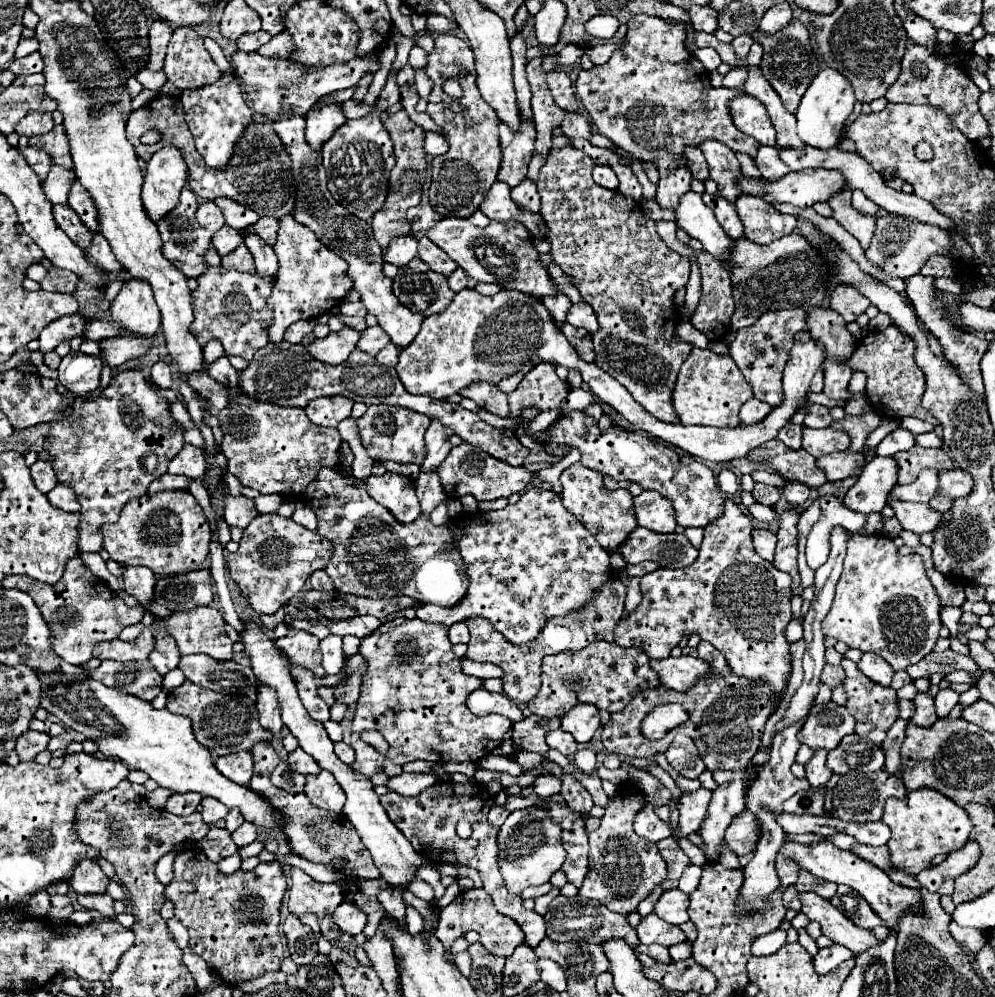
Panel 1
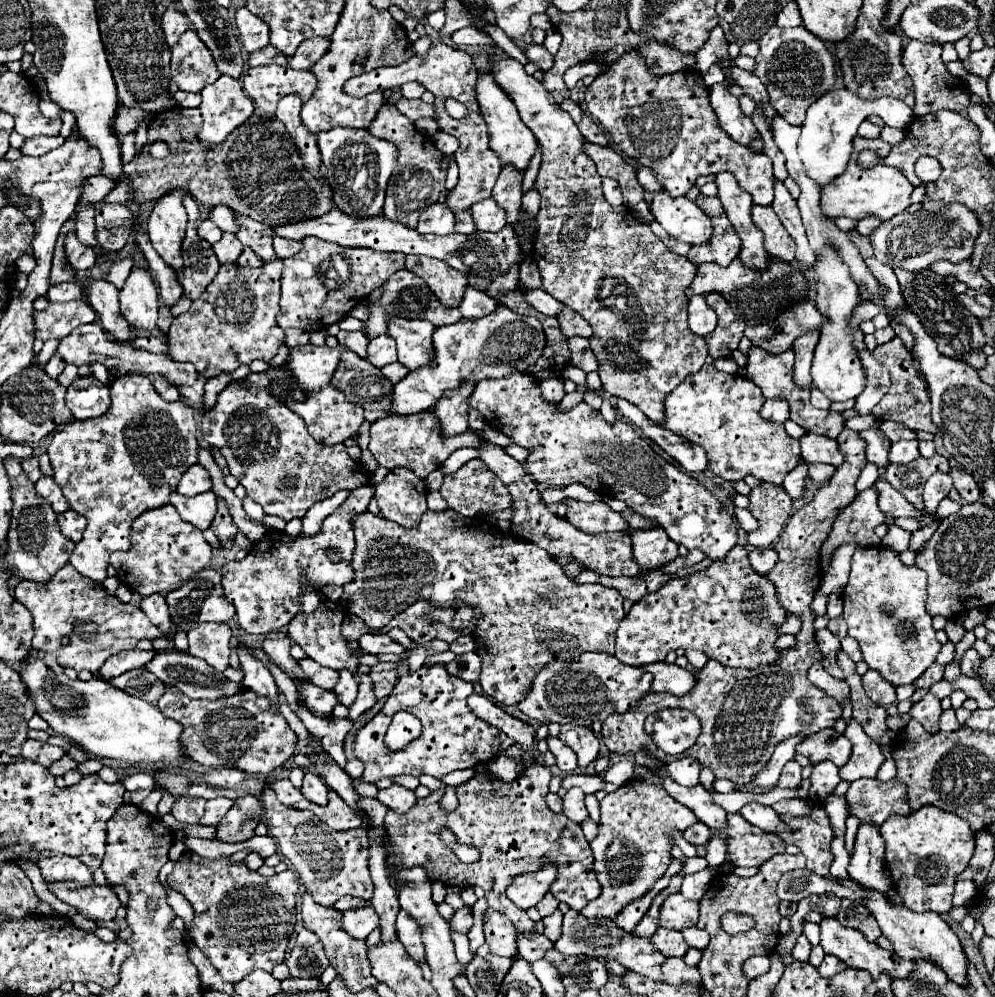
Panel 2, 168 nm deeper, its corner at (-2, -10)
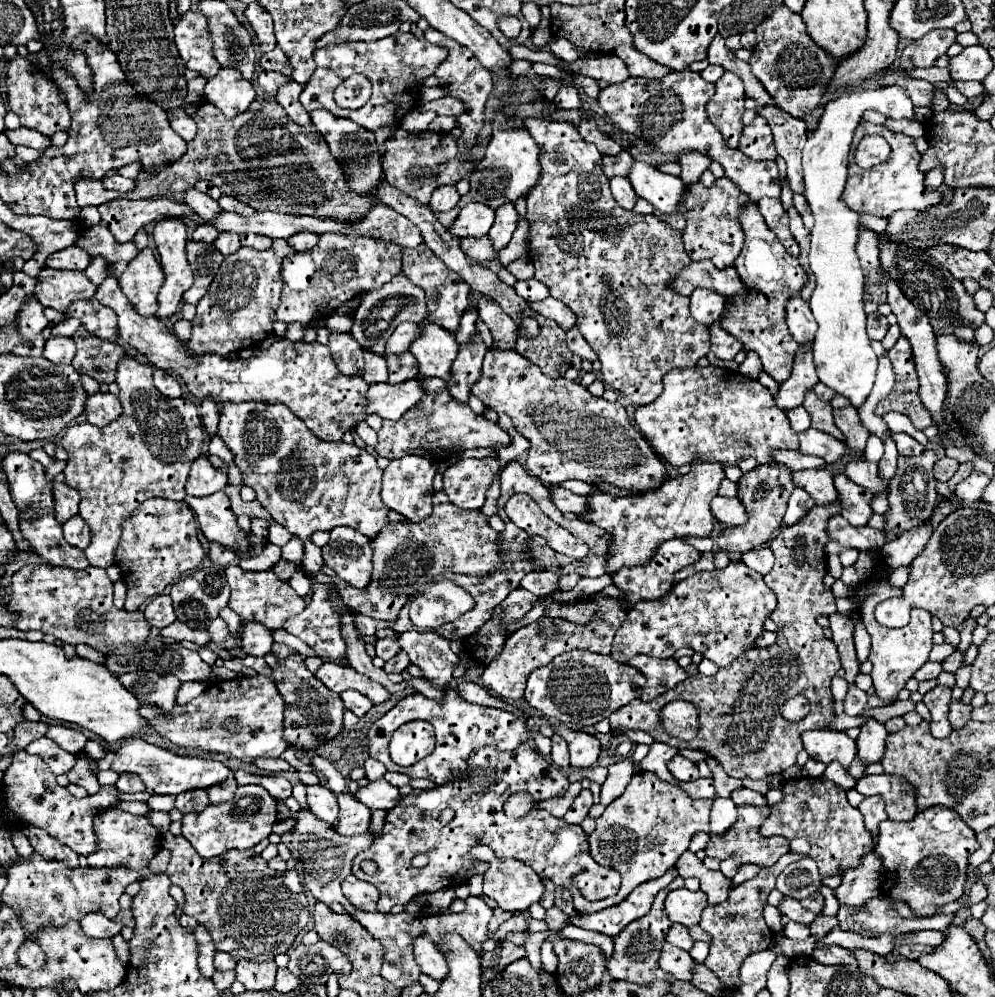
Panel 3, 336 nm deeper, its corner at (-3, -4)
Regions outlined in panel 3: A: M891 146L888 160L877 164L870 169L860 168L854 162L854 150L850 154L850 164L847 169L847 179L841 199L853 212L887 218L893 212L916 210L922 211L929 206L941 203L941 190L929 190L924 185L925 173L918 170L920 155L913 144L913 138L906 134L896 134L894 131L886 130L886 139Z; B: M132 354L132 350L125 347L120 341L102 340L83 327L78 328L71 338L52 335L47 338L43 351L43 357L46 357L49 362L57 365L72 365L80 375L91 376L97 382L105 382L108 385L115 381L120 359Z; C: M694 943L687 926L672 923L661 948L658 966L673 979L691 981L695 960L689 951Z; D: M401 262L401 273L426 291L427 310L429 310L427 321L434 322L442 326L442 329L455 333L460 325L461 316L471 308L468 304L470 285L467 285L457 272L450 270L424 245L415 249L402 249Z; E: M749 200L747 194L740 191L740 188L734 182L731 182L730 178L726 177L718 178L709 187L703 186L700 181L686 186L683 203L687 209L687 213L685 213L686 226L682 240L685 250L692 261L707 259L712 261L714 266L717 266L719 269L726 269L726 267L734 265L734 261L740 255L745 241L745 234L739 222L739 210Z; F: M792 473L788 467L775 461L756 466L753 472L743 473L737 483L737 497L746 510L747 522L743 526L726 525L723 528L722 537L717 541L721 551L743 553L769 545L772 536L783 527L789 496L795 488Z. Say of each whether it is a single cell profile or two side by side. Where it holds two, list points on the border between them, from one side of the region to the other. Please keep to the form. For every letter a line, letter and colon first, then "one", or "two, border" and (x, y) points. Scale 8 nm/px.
A: one
B: two, border (71, 336), (76, 348), (70, 362), (71, 364)
C: two, border (664, 941), (676, 945), (688, 951)
D: one
E: one
F: one

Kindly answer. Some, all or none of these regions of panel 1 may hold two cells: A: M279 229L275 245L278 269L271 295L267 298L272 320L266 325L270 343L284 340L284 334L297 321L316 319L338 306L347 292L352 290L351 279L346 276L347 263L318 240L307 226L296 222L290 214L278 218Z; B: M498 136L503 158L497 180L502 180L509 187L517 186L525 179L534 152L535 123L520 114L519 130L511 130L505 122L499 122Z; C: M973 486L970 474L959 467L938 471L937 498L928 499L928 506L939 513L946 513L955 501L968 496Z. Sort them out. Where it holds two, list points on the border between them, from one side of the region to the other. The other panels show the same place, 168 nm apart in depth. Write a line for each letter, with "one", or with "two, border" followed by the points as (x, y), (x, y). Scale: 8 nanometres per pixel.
A: one
B: one
C: one

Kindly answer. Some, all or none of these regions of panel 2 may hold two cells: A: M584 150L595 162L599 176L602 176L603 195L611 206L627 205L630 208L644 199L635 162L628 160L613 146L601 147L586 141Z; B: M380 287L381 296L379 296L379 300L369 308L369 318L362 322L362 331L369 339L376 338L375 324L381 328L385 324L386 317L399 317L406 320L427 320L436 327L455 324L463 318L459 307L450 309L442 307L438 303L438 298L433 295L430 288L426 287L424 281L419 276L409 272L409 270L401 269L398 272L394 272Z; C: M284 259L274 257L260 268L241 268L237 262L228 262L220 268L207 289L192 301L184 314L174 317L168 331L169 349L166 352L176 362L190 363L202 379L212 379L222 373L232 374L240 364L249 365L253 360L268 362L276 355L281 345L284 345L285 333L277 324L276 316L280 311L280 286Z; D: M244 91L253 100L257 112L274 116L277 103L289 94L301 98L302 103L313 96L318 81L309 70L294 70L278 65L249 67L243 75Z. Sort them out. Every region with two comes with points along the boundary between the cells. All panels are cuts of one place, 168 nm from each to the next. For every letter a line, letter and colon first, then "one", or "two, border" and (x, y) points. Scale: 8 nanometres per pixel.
A: two, border (602, 179), (612, 178), (618, 184), (624, 204)
B: one
C: one
D: one

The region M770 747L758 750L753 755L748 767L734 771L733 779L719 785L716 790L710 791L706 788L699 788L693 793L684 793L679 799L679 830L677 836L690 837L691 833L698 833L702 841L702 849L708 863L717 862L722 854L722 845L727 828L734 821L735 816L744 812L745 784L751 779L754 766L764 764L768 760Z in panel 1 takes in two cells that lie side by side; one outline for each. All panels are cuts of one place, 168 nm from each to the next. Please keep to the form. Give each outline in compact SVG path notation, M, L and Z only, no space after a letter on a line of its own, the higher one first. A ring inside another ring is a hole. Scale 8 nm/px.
M769 746L758 750L758 752L753 755L751 762L748 763L748 767L734 771L733 779L731 779L730 782L725 782L719 785L716 790L712 791L712 798L710 802L708 802L706 815L704 815L703 821L700 822L700 828L698 828L698 835L702 841L702 849L708 863L719 860L722 854L722 845L727 828L729 828L731 822L734 821L735 816L744 812L745 784L748 783L748 779L751 779L754 766L764 764L764 762L768 760L769 750Z
M699 788L693 793L684 793L679 799L679 830L677 836L690 837L691 833L698 833L700 822L703 821L712 798L712 791Z

